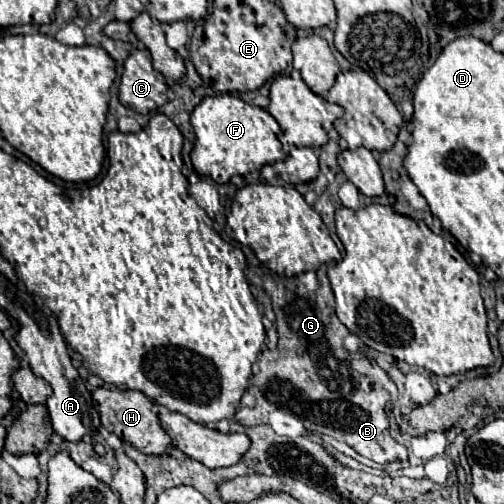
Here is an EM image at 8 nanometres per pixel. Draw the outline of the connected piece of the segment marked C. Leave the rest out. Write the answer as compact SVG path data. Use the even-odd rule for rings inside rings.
M131 51L125 61L125 73L119 85L119 101L141 115L147 115L169 101L167 91L169 87L165 77L153 69L149 51Z

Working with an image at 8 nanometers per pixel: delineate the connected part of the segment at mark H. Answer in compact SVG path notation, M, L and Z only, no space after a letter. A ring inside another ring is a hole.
M99 387L93 391L93 405L101 415L101 425L115 433L121 441L131 443L135 449L139 449L145 455L167 455L173 447L169 435L163 431L159 415L153 411L153 401L141 393L141 391L115 391Z

